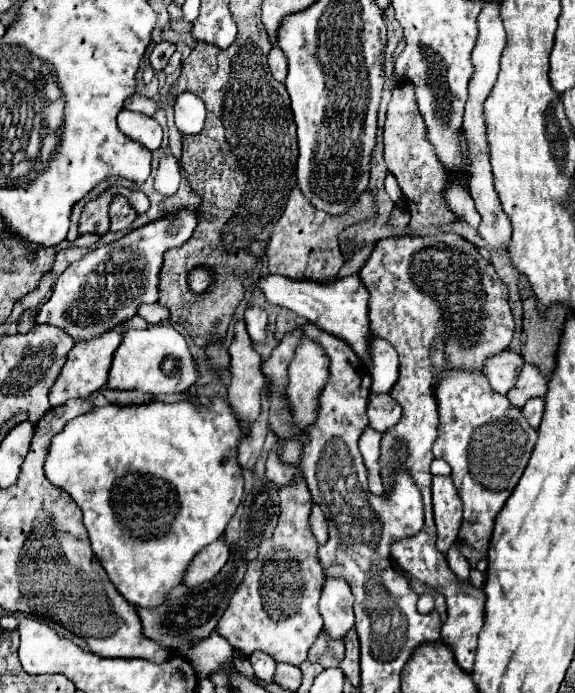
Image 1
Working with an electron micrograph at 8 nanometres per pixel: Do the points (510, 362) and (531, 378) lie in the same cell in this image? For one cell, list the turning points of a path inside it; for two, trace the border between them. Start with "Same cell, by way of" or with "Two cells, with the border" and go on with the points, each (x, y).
Two cells, with the border (506, 395), (514, 387), (514, 384), (516, 384), (516, 382), (518, 381), (518, 376), (520, 375), (521, 369), (524, 367), (525, 363)

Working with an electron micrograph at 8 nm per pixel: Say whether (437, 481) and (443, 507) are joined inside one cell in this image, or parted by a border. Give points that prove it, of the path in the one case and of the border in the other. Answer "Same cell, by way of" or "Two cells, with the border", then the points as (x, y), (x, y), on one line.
Same cell, by way of (436, 496)

